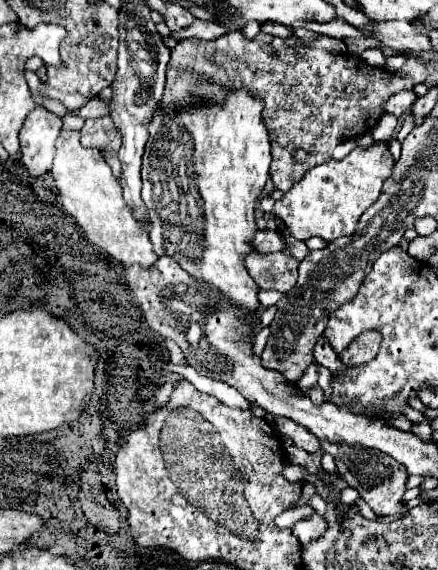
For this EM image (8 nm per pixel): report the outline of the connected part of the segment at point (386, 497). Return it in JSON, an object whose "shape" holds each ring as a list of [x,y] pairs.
{"shape":[[[339,443],[339,455],[335,457],[335,463],[339,467],[341,477],[347,481],[349,487],[357,489],[361,499],[377,513],[377,515],[405,515],[405,501],[403,495],[407,491],[407,469],[389,455],[383,455],[383,451],[375,449],[361,449],[361,447],[349,447],[345,443]]]}

